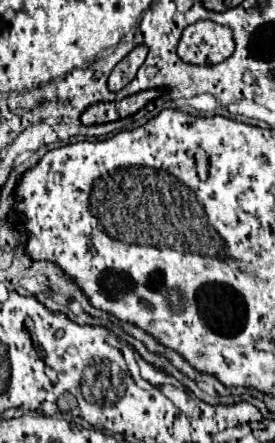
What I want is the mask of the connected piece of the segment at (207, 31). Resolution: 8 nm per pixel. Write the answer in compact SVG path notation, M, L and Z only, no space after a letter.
M214 21L188 25L178 43L178 57L192 65L216 65L234 53L232 31Z

